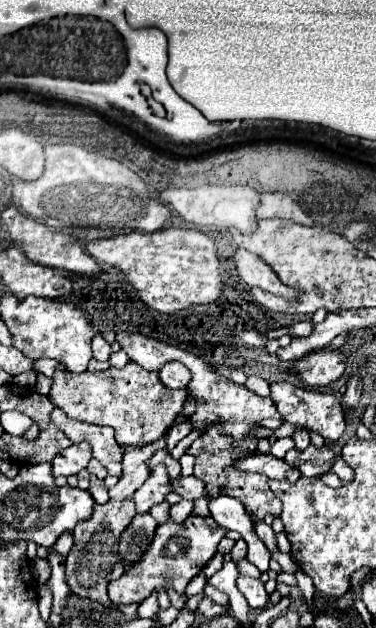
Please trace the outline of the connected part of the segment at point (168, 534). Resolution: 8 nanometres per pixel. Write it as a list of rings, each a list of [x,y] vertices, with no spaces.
[[[189,516],[185,522],[165,522],[157,528],[155,540],[143,560],[139,564],[133,564],[119,580],[113,580],[107,586],[107,594],[113,606],[121,604],[133,604],[141,602],[147,596],[151,596],[153,590],[169,588],[173,586],[177,592],[185,592],[189,580],[199,574],[205,564],[213,558],[217,552],[219,540],[227,534],[225,528],[221,528],[211,516]]]

